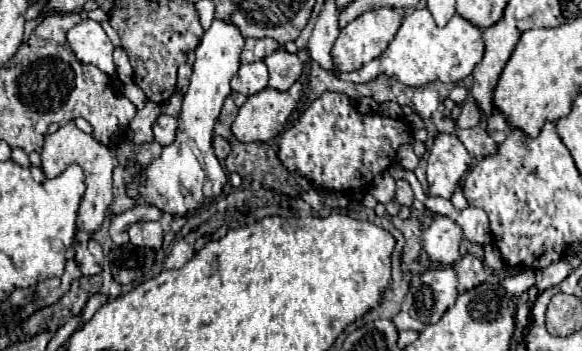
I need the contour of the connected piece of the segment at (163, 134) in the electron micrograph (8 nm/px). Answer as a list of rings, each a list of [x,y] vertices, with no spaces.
[[[161,114],[159,120],[155,122],[155,128],[153,128],[155,142],[159,142],[161,146],[171,146],[173,140],[175,140],[175,136],[177,136],[177,126],[179,126],[177,118]]]

